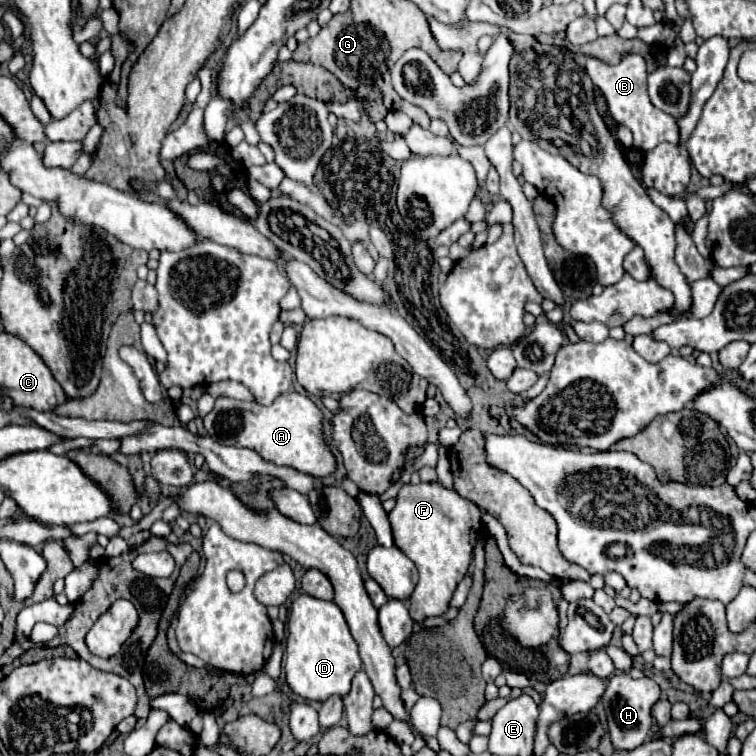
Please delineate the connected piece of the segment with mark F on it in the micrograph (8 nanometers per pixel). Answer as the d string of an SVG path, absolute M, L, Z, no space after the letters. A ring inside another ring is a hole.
M436 480L436 482L404 484L396 496L396 506L388 514L388 518L390 518L390 526L394 534L394 544L416 564L418 574L420 574L420 580L410 596L410 616L416 622L422 622L428 616L440 616L442 612L448 610L448 602L452 598L456 584L468 572L476 532L482 528L482 522L480 522L482 510L472 500L460 496L454 488L446 488Z

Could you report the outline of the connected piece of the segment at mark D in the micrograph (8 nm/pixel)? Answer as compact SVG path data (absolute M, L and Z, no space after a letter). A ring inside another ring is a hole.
M300 594L288 612L288 640L286 640L286 682L294 694L306 700L324 702L332 694L348 694L354 674L362 668L358 644L354 642L342 610L334 602L316 600Z

